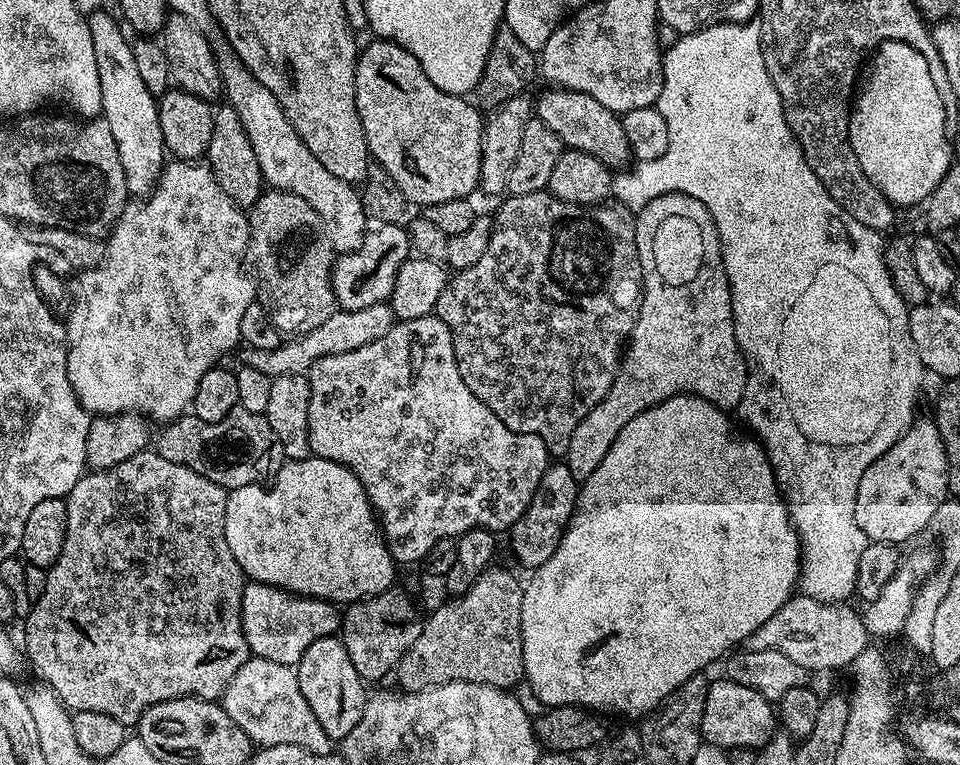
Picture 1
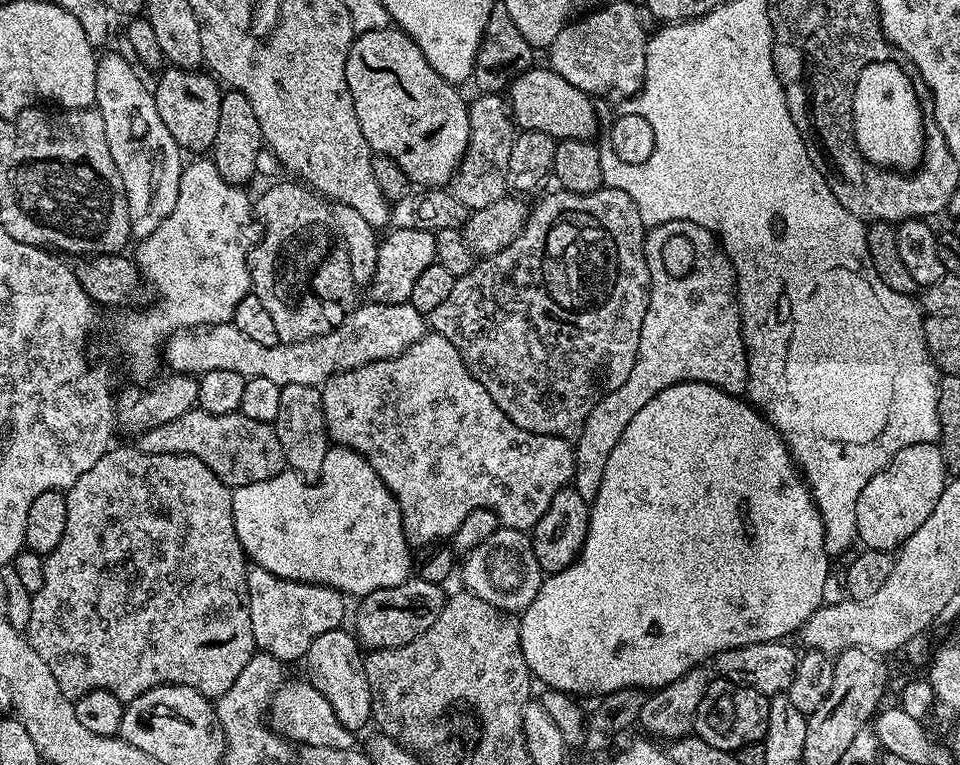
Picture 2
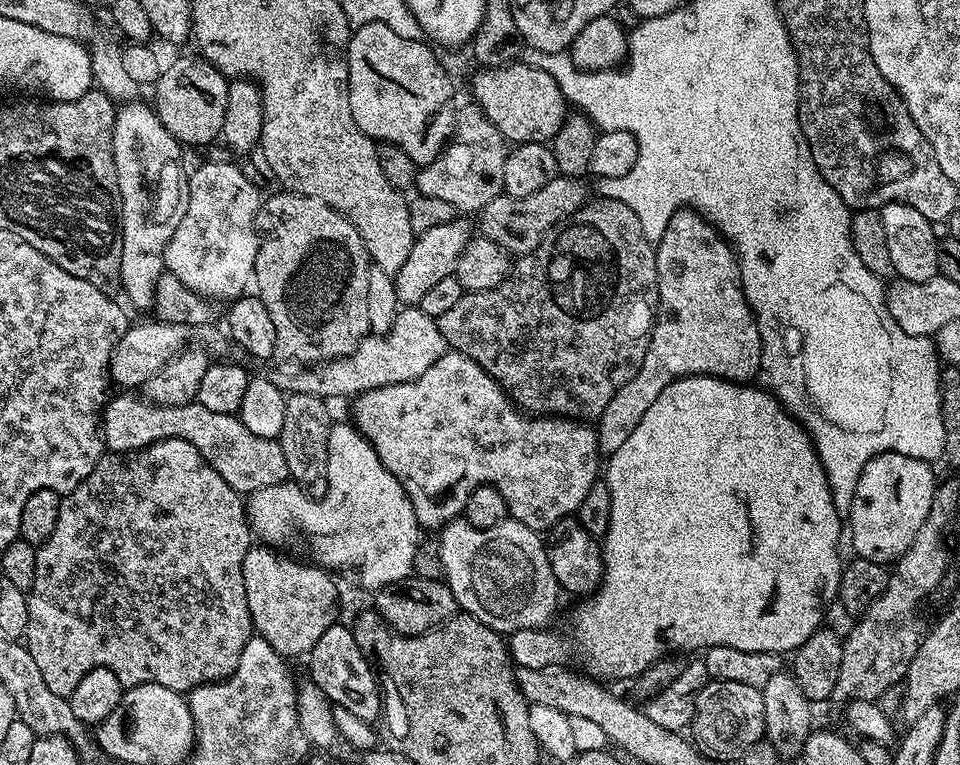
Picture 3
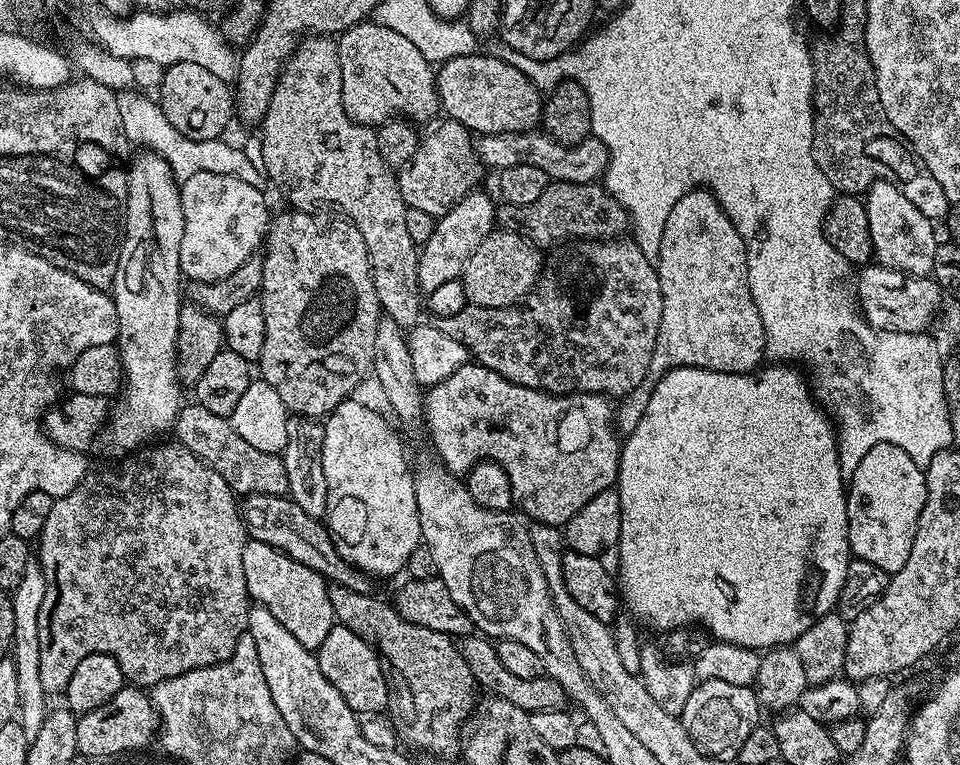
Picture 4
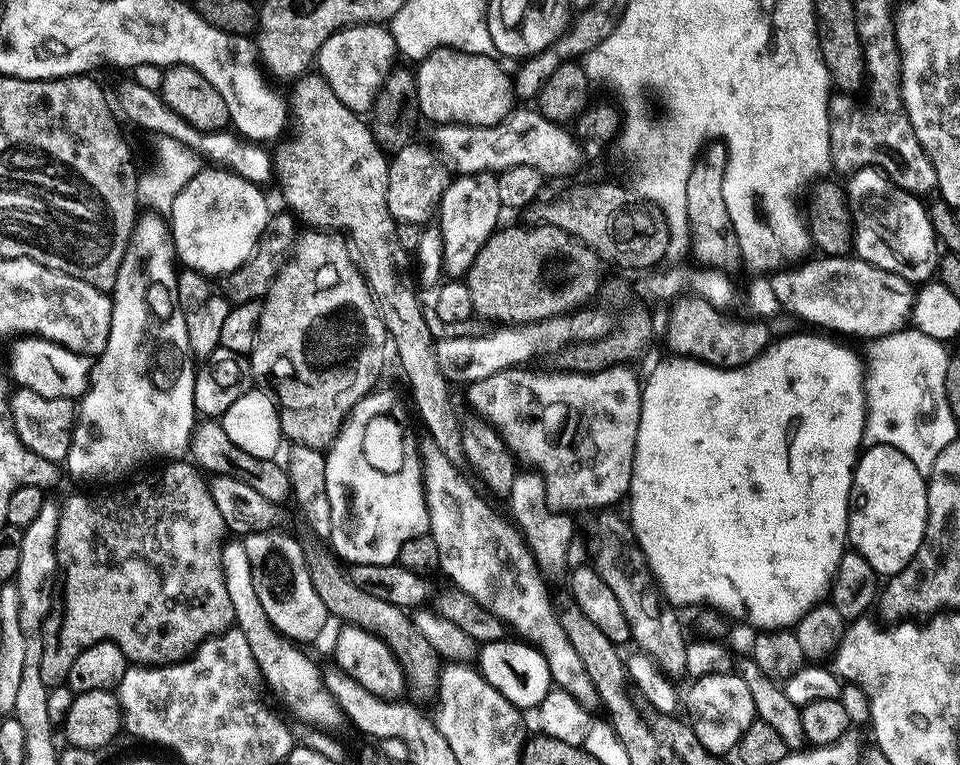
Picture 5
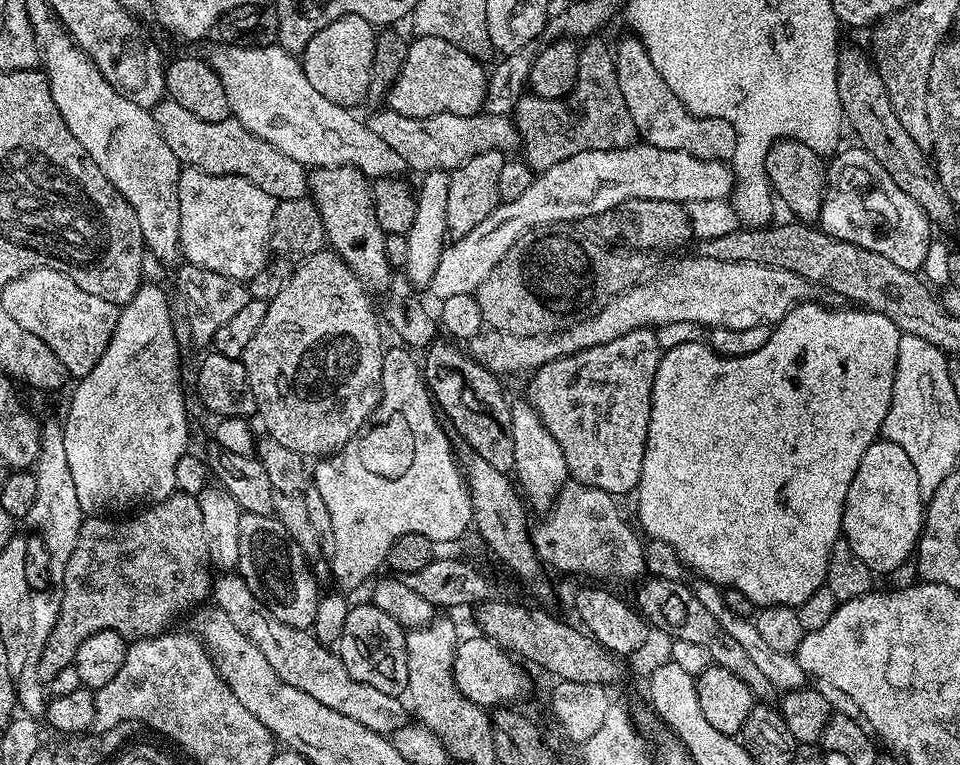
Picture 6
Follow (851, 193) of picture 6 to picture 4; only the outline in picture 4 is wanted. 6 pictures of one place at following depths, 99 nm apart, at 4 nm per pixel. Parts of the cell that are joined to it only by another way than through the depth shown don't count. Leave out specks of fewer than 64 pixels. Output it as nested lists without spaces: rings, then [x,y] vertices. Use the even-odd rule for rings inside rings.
[[[878,180],[871,184],[863,197],[863,202],[866,208],[866,218],[870,218],[870,238],[875,263],[904,272],[908,276],[931,277],[938,243],[936,232],[932,229],[935,228],[933,221],[928,220],[926,214],[922,214],[922,210],[918,210],[918,206],[914,206],[914,202],[910,202],[910,198],[906,198],[906,194],[902,194],[902,190],[898,190],[898,186],[885,180]]]

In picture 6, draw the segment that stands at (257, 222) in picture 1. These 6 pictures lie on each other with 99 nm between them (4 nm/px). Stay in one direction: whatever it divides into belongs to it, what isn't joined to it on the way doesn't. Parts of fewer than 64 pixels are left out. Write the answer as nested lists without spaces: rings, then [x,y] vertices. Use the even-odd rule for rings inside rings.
[[[321,250],[310,254],[310,258],[302,261],[294,270],[290,282],[286,282],[286,286],[282,286],[282,290],[278,290],[278,294],[273,300],[268,301],[266,318],[262,318],[262,326],[258,326],[254,338],[250,338],[250,346],[246,346],[242,359],[248,375],[248,388],[256,400],[255,411],[260,412],[261,418],[264,419],[264,428],[268,431],[265,433],[282,446],[286,446],[286,450],[294,450],[305,458],[311,458],[311,456],[327,458],[339,452],[341,448],[345,448],[355,436],[360,435],[366,421],[373,415],[376,405],[379,404],[380,375],[384,369],[386,343],[384,344],[383,338],[380,337],[382,324],[380,320],[376,321],[378,312],[372,309],[372,304],[368,299],[370,299],[369,293],[361,284],[360,279],[349,270],[348,263],[340,257],[340,254],[331,250]]]

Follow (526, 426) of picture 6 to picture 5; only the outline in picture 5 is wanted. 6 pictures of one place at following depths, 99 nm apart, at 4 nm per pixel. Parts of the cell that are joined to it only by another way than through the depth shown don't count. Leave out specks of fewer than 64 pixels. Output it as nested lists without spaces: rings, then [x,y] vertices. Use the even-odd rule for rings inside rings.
[[[528,470],[517,473],[508,495],[508,502],[510,502],[511,519],[522,532],[525,544],[535,557],[540,575],[550,584],[563,577],[565,579],[569,567],[568,546],[575,535],[573,517],[549,507],[547,485],[543,477]]]

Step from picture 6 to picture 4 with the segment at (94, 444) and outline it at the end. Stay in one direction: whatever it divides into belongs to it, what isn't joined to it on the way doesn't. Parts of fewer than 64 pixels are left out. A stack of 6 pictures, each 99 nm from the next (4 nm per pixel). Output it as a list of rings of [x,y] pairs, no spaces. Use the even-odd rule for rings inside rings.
[[[147,150],[141,153],[141,156],[133,155],[126,168],[128,199],[124,206],[124,234],[110,289],[120,327],[118,351],[124,397],[113,408],[111,405],[102,440],[112,448],[123,450],[136,450],[163,437],[160,435],[175,425],[182,407],[182,385],[176,366],[182,303],[180,251],[184,229],[180,184],[160,156]]]

